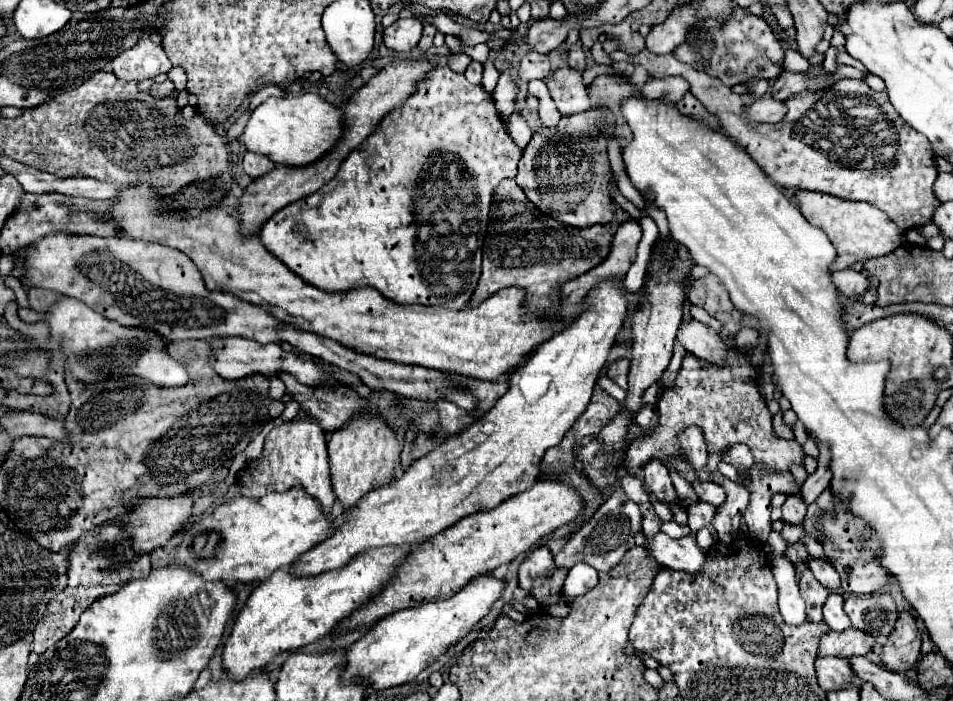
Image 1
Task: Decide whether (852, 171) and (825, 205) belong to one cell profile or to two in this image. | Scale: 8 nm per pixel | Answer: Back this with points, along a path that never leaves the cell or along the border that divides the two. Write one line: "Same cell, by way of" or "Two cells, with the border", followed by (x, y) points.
Two cells, with the border (799, 190), (824, 192), (835, 196), (836, 199), (854, 200), (855, 202), (870, 204), (872, 207), (883, 211), (904, 232)

